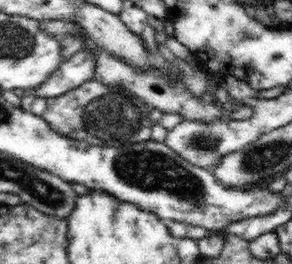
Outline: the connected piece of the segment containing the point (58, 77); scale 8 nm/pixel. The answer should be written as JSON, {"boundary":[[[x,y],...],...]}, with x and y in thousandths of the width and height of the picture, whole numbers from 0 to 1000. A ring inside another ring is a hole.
{"boundary":[[[318,189],[267,193],[192,261],[192,269],[130,337],[99,341],[134,371],[182,371],[219,360],[250,337],[267,337],[298,307],[329,292],[332,227]]]}

